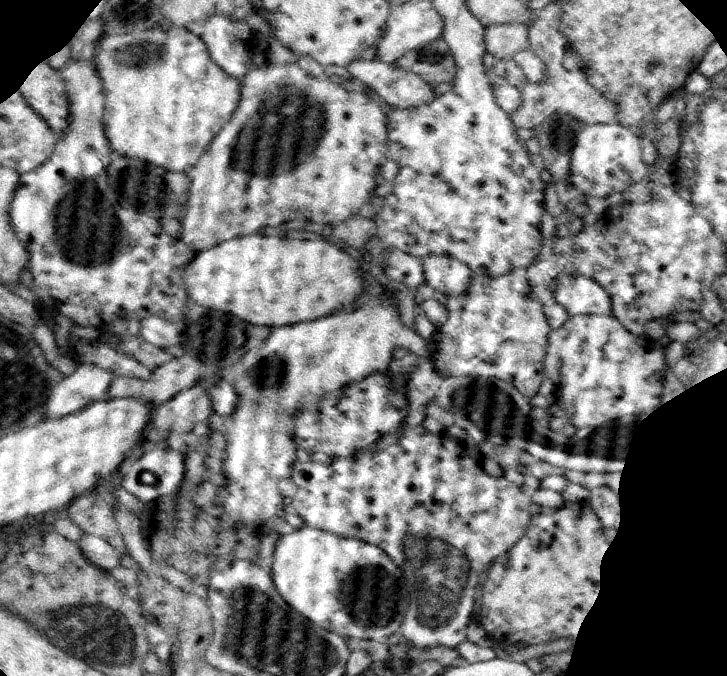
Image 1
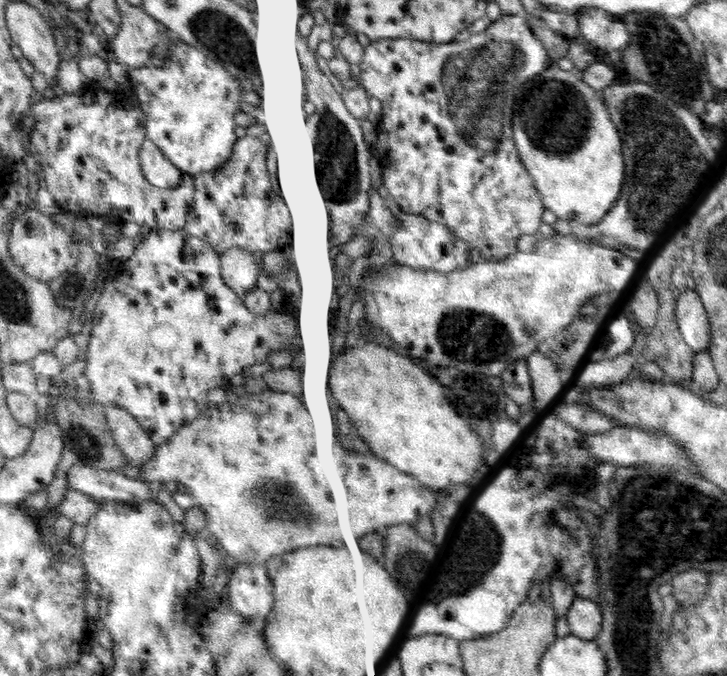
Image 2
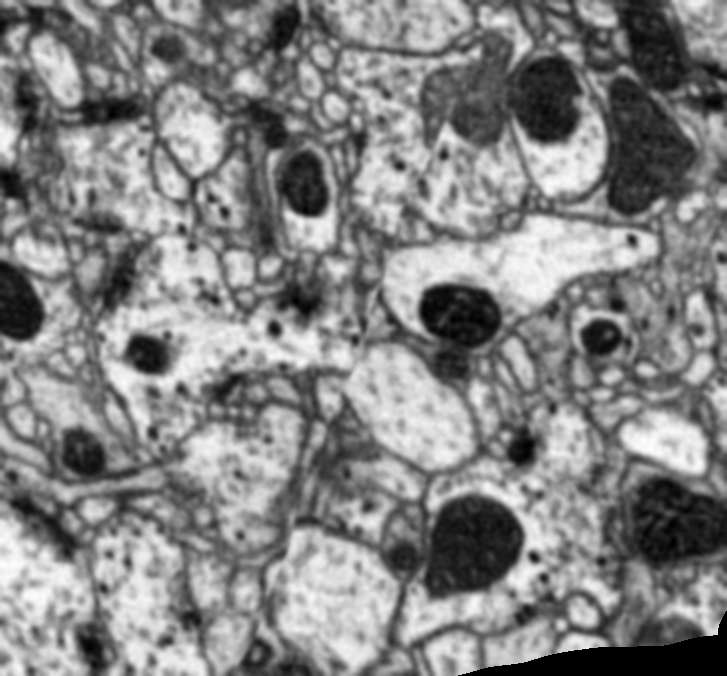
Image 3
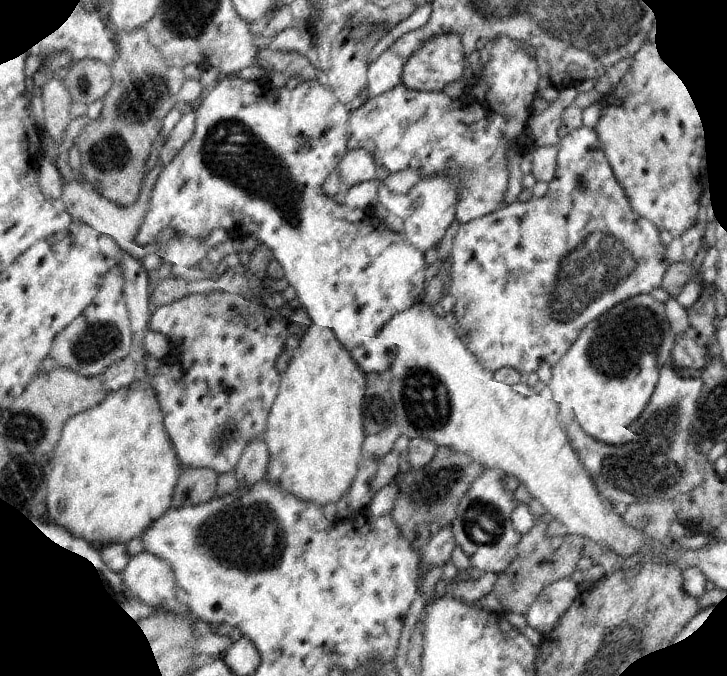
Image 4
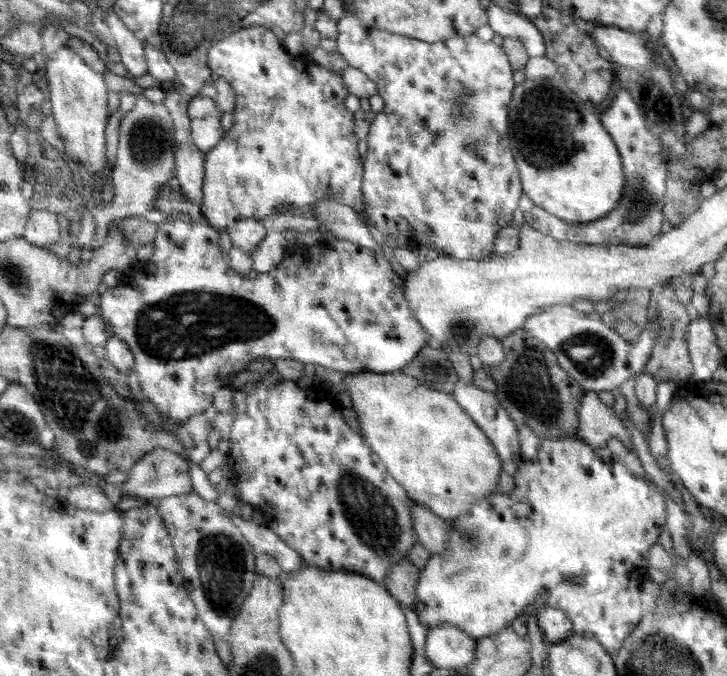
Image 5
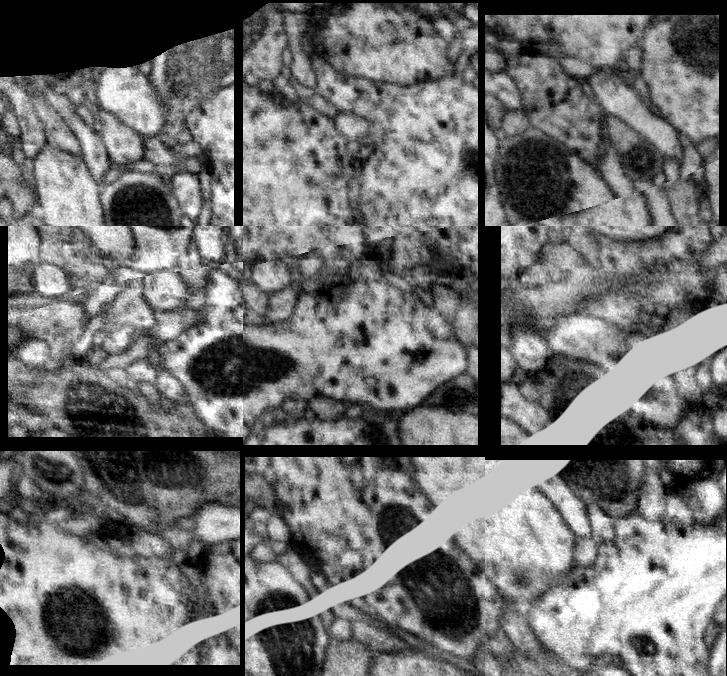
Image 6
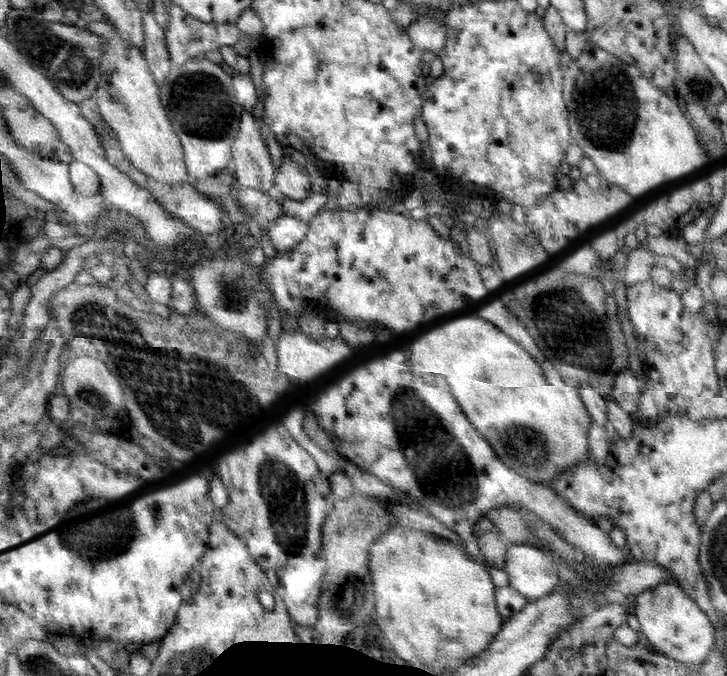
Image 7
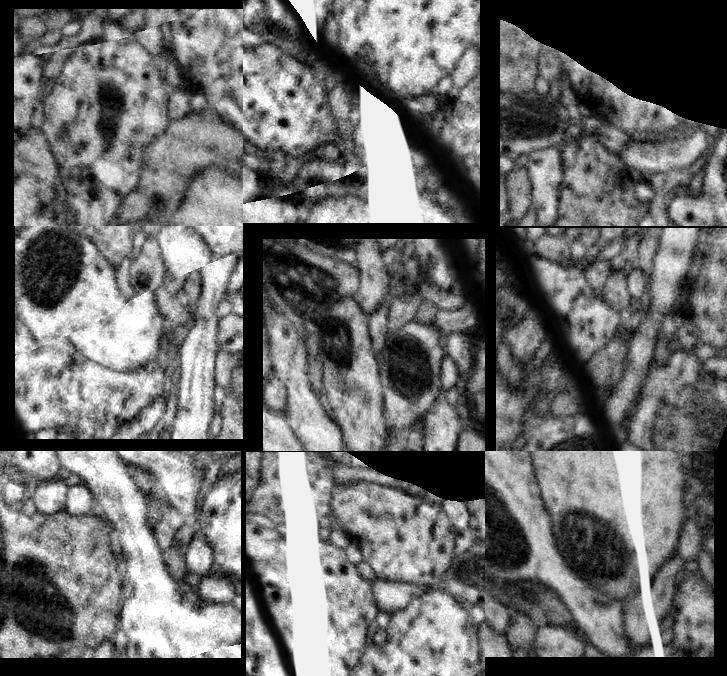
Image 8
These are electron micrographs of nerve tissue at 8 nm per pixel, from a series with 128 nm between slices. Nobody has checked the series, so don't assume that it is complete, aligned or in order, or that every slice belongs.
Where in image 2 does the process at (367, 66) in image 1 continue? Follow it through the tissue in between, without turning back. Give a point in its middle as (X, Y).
(132, 439)

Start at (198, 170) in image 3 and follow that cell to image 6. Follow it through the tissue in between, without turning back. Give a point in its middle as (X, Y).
(186, 186)

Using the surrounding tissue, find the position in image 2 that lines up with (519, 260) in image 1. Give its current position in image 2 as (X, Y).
(175, 242)

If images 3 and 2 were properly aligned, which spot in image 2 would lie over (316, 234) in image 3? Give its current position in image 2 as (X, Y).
(346, 221)

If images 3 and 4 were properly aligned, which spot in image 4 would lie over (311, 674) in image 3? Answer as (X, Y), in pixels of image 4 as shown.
(42, 479)

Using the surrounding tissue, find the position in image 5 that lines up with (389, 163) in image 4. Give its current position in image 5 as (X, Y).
(261, 213)

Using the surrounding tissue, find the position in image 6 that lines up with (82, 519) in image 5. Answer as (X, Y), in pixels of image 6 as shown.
(131, 568)

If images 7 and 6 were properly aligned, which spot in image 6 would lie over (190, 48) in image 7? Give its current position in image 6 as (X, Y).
(132, 162)

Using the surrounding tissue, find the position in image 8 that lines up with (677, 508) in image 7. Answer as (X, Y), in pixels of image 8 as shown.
(510, 428)

